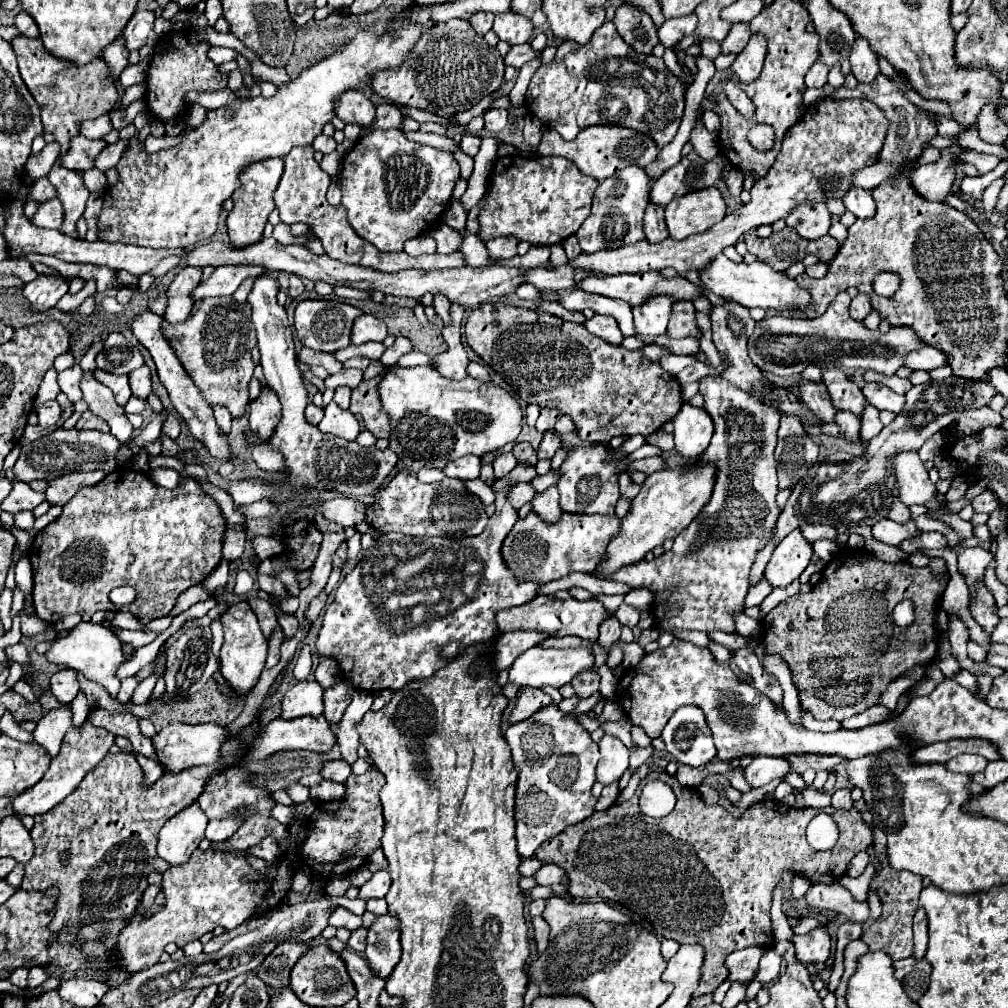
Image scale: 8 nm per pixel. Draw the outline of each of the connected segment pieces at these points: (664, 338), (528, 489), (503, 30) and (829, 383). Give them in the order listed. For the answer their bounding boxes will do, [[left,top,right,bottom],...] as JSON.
[[656,333,708,363],[510,483,538,509],[494,13,534,45],[822,367,866,415]]

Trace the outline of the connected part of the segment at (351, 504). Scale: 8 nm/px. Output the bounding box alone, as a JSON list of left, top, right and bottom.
[322,497,366,527]

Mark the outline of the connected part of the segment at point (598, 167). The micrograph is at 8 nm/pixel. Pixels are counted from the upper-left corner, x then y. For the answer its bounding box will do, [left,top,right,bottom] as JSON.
[538,125,660,181]

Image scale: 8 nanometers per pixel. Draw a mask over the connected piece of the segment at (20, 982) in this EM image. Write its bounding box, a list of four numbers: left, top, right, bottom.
[7,967,29,990]

